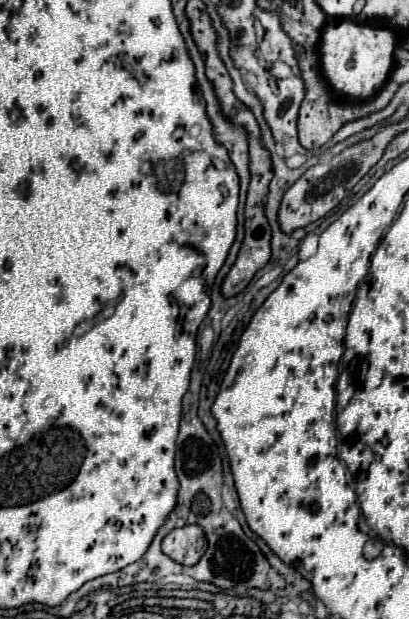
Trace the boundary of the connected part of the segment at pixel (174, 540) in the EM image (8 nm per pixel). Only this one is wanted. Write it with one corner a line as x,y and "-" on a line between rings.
184,526
164,538
162,552
182,566
194,566
206,552
206,546
208,542
200,526

